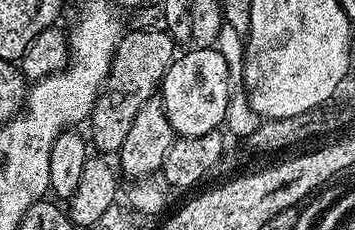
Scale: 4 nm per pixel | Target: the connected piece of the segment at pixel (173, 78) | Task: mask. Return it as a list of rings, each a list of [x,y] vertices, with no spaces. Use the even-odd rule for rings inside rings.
[[[198,47],[180,54],[169,65],[161,84],[163,108],[169,117],[169,125],[179,137],[201,137],[201,133],[220,130],[227,118],[227,106],[233,94],[231,88],[231,67],[221,52],[212,47]]]

